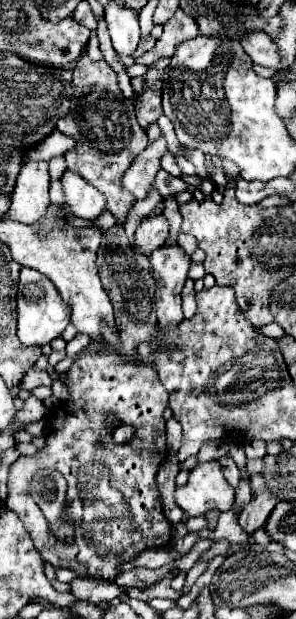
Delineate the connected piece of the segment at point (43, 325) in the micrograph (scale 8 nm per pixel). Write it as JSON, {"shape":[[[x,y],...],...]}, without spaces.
{"shape":[[[22,268],[18,284],[18,338],[24,346],[44,346],[70,324],[70,306],[62,302],[56,286],[40,272]]]}

